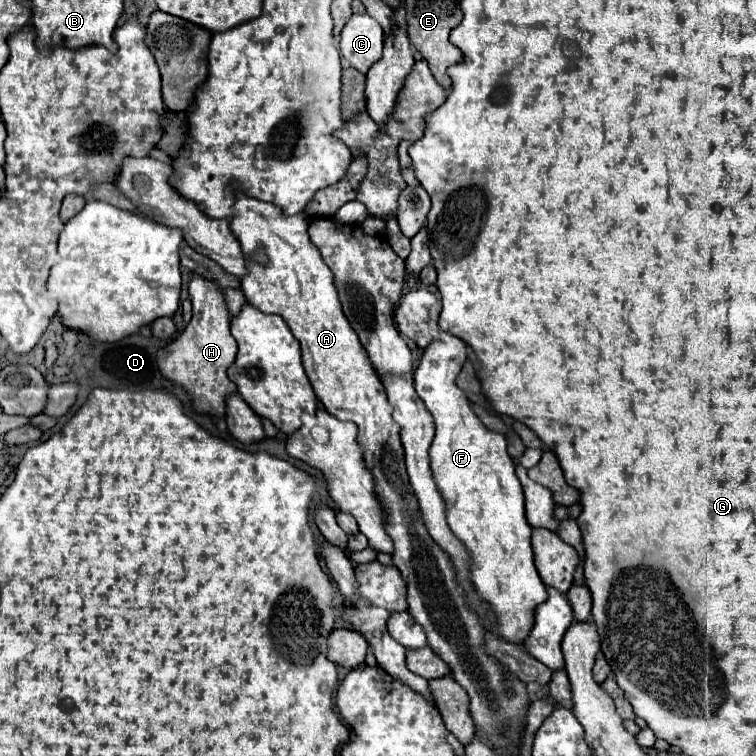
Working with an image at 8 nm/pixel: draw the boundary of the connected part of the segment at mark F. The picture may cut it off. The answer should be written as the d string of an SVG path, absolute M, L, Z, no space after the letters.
M440 330L440 336L434 338L422 354L422 360L414 372L414 388L418 396L422 398L426 410L434 418L436 436L430 448L430 466L434 472L434 480L440 488L440 494L446 500L446 518L452 532L458 536L458 540L464 542L464 546L472 554L472 568L470 568L470 580L480 594L482 600L486 600L494 614L496 614L496 626L494 632L508 640L518 642L526 638L526 634L532 628L532 612L534 608L546 600L546 588L540 580L536 568L534 568L534 552L530 546L530 534L532 526L526 520L526 508L524 508L524 492L520 486L520 480L514 472L514 460L510 458L506 450L506 438L494 430L488 430L480 418L474 414L468 396L464 390L458 388L456 376L460 374L464 362L466 362L466 344L450 336L448 332Z

